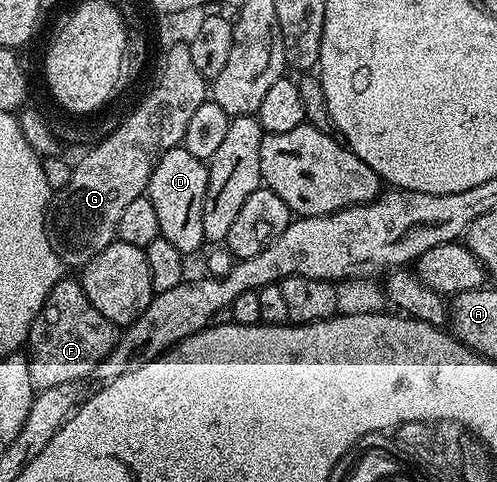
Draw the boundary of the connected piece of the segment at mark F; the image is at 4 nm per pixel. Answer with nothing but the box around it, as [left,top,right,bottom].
[26,280,118,390]

